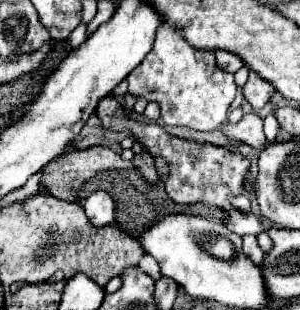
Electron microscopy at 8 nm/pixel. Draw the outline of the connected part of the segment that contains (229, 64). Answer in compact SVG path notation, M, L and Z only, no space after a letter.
M215 51L215 59L217 59L217 67L225 69L227 73L237 73L243 67L243 61L229 51Z

